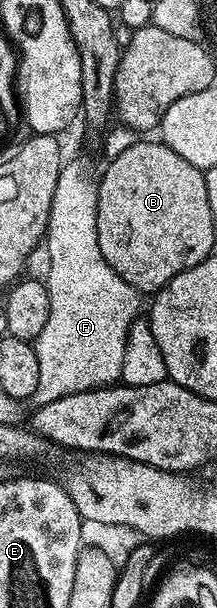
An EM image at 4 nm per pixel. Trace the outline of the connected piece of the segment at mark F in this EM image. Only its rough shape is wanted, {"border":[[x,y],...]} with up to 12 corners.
{"border":[[66,160],[32,342],[46,405],[121,381],[140,289],[103,259],[97,183]]}

